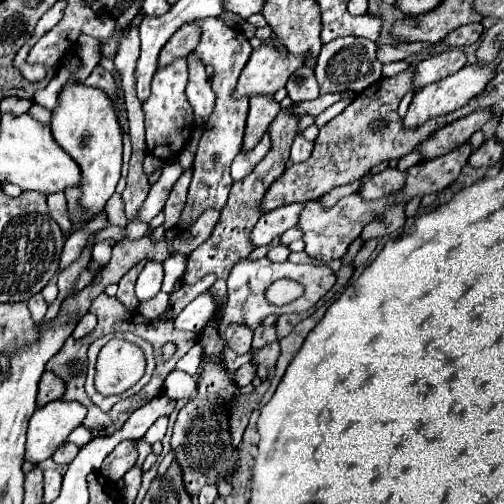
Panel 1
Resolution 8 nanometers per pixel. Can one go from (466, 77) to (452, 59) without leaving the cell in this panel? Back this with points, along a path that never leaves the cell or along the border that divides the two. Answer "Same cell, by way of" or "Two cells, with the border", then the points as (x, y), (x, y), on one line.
Two cells, with the border (414, 94), (429, 84), (439, 83), (442, 79), (457, 73), (462, 67), (467, 65)

